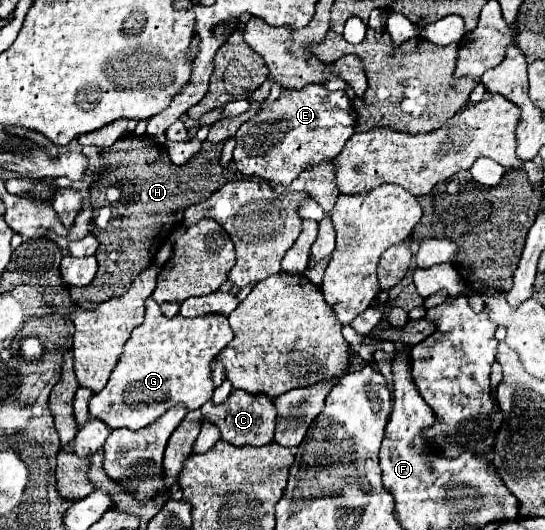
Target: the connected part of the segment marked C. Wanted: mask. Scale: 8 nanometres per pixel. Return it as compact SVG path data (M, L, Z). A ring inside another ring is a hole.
M237 389L231 393L231 397L223 405L213 405L209 401L207 405L201 407L201 411L205 417L203 421L217 425L221 431L221 439L235 445L235 447L245 447L245 445L263 447L273 441L277 411L275 411L273 401L267 397L251 397L249 393L243 393Z

